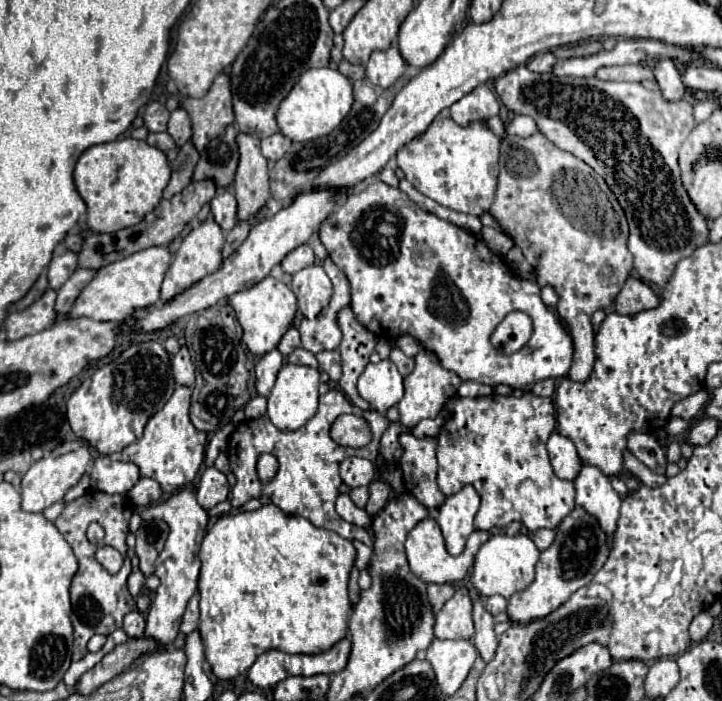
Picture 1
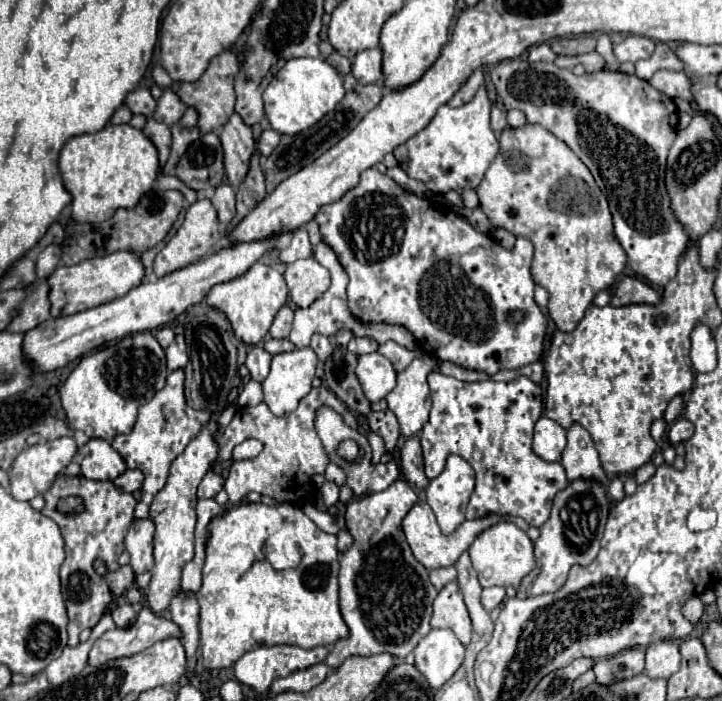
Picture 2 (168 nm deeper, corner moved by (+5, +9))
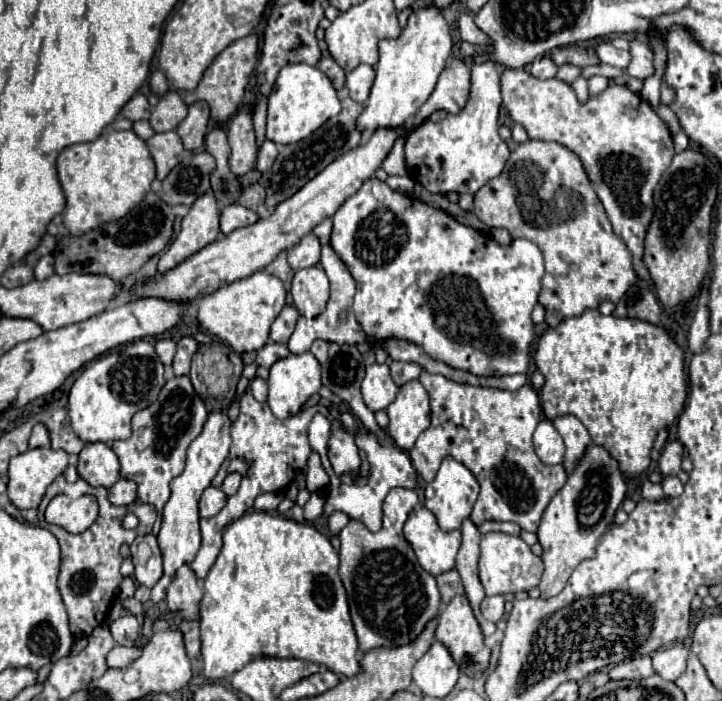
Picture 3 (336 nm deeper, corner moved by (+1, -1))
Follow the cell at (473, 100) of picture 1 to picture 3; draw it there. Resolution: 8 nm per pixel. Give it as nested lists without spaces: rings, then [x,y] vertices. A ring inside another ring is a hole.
[[[453,60],[451,68],[447,66],[441,76],[439,76],[439,84],[433,90],[433,94],[429,96],[429,100],[421,106],[421,110],[407,122],[407,128],[415,128],[417,124],[421,124],[435,108],[443,108],[449,114],[459,114],[465,106],[465,102],[469,100],[469,66]]]

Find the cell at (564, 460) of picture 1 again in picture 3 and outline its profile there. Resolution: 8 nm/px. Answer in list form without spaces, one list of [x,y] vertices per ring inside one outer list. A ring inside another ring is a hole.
[[[549,420],[539,422],[539,426],[535,428],[535,434],[533,434],[533,444],[535,444],[535,452],[541,462],[545,462],[549,466],[563,462],[563,456],[565,456],[563,438]]]

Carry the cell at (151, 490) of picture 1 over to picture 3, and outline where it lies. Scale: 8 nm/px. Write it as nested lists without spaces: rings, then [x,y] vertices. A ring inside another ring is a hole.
[[[125,478],[117,480],[111,488],[109,488],[109,500],[115,506],[129,506],[137,500],[137,484],[129,482]]]

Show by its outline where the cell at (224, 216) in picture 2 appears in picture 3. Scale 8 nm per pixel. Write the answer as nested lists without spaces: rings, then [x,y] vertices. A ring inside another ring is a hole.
[[[229,204],[223,208],[221,212],[221,232],[223,234],[229,234],[233,232],[235,228],[241,228],[241,226],[249,226],[253,222],[257,222],[257,214],[239,206],[239,204]]]

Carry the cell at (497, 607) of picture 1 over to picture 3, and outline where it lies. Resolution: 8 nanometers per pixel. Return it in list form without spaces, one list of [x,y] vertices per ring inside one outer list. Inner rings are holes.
[[[487,596],[481,602],[481,614],[491,622],[497,622],[503,616],[503,610],[505,610],[505,598],[503,596]]]

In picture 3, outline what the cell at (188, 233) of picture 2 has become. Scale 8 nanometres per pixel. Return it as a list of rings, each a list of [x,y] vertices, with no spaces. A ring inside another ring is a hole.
[[[213,194],[201,196],[181,222],[181,232],[159,260],[159,274],[173,270],[183,260],[215,242],[219,236],[219,208]]]

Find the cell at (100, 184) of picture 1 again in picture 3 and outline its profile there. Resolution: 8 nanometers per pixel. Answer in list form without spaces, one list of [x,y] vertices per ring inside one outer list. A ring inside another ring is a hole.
[[[113,130],[101,134],[95,142],[67,146],[57,158],[57,172],[67,198],[63,224],[75,236],[87,234],[105,222],[115,222],[129,214],[129,210],[145,198],[155,180],[155,166],[153,158],[149,158],[149,148],[133,130]]]

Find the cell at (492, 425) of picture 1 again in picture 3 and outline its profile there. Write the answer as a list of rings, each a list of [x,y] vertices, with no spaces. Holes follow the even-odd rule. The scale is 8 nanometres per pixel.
[[[423,372],[419,382],[431,398],[431,426],[409,452],[419,476],[431,482],[445,458],[457,458],[473,470],[481,484],[481,494],[473,506],[475,526],[481,526],[485,520],[509,520],[527,532],[535,532],[553,494],[565,486],[567,474],[563,466],[547,466],[535,454],[533,430],[541,420],[541,402],[533,386],[525,384],[509,392],[459,384],[429,372]]]

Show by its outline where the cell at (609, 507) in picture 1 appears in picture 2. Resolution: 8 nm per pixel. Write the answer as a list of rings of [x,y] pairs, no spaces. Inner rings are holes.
[[[577,422],[567,428],[567,446],[561,454],[561,464],[569,480],[575,480],[577,476],[601,476],[601,482],[607,484],[595,444],[589,432]]]

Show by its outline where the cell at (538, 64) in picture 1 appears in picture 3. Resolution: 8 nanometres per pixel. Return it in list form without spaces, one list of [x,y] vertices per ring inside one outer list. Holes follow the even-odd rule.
[[[543,56],[543,58],[537,58],[533,62],[533,68],[531,68],[531,74],[535,78],[553,78],[557,72],[557,64],[551,60],[551,56]]]

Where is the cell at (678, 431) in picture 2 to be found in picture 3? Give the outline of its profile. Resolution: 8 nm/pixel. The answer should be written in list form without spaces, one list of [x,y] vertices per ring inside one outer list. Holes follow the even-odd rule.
[[[671,440],[667,442],[661,458],[659,458],[659,468],[661,468],[661,474],[663,476],[669,476],[669,474],[677,474],[681,470],[681,458],[683,458],[683,446],[679,440]]]

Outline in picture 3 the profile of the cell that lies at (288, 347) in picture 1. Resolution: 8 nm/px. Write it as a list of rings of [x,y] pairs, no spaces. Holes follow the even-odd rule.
[[[285,306],[283,312],[275,318],[275,322],[271,326],[271,340],[287,344],[289,338],[291,338],[291,334],[293,334],[293,330],[295,330],[297,318],[299,318],[297,308],[295,306]]]

